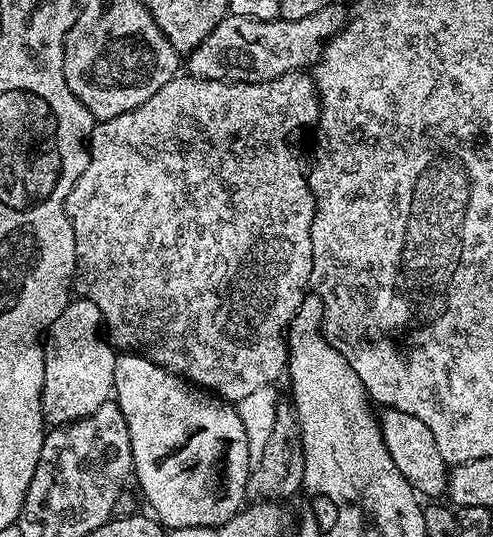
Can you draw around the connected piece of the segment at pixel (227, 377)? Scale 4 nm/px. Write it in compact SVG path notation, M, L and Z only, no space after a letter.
M181 74L171 82L167 82L167 86L163 86L155 94L151 94L151 98L147 98L147 102L143 102L143 106L139 106L135 110L127 110L127 114L119 114L115 118L100 121L96 125L89 141L89 164L83 170L83 174L79 174L79 178L65 203L65 212L68 214L71 226L75 230L77 271L73 274L73 282L76 295L80 299L90 300L95 302L95 306L99 306L104 327L107 329L107 339L114 349L122 350L121 348L126 348L129 351L126 353L140 354L144 359L150 360L151 363L157 364L160 368L165 368L166 371L172 372L173 375L189 381L190 384L202 390L208 390L220 396L226 402L246 400L248 396L255 394L255 390L259 390L259 386L276 385L280 376L282 379L283 373L287 368L289 323L295 318L295 314L299 310L299 306L303 302L303 298L306 296L307 289L311 284L311 270L313 269L311 226L317 213L317 199L313 197L313 191L309 189L309 178L306 169L301 169L301 164L297 161L297 156L293 153L292 146L289 145L289 135L292 132L299 131L300 128L310 127L309 129L312 129L320 119L321 101L317 99L314 81L310 77L308 80L305 74L290 74L263 84L234 84L224 80L195 80L188 75Z

